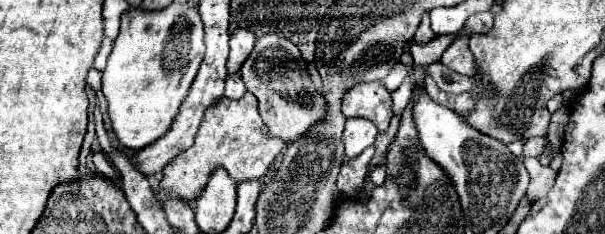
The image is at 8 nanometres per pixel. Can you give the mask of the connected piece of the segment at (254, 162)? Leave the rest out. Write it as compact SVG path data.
M250 91L238 101L230 101L224 97L218 105L212 105L206 111L206 117L202 119L202 125L196 133L194 147L182 151L174 159L174 165L168 165L164 169L164 177L154 189L158 205L162 207L170 197L176 197L186 203L194 201L206 187L208 177L214 173L216 167L224 167L236 183L262 179L282 149L284 141L272 137L266 125L262 125L258 101Z

